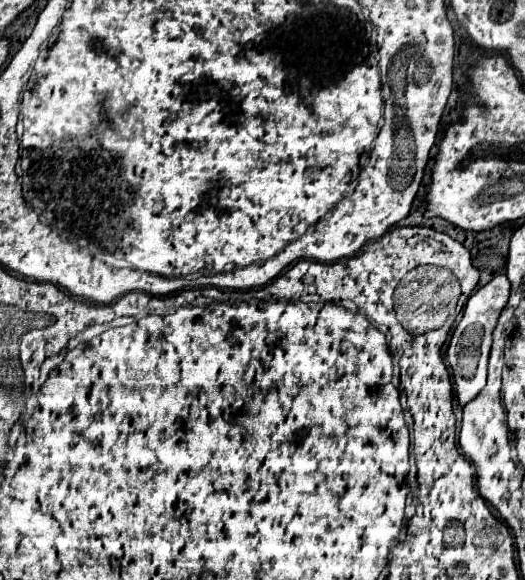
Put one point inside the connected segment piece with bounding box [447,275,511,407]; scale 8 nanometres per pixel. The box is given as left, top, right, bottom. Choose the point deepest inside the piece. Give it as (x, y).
(467, 354)

